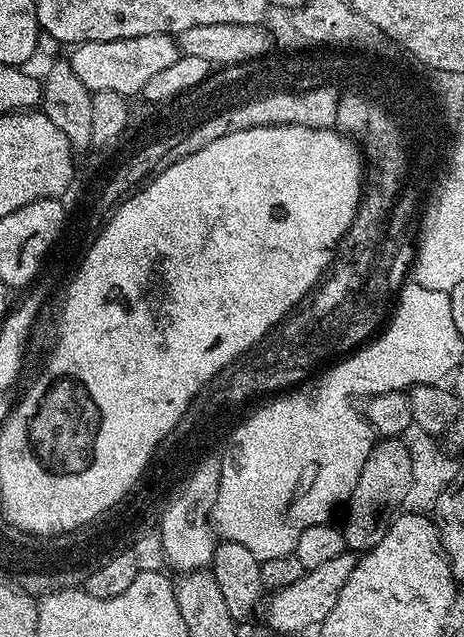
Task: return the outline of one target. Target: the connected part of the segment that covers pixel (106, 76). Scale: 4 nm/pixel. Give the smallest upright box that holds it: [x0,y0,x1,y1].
[68,35,180,97]

